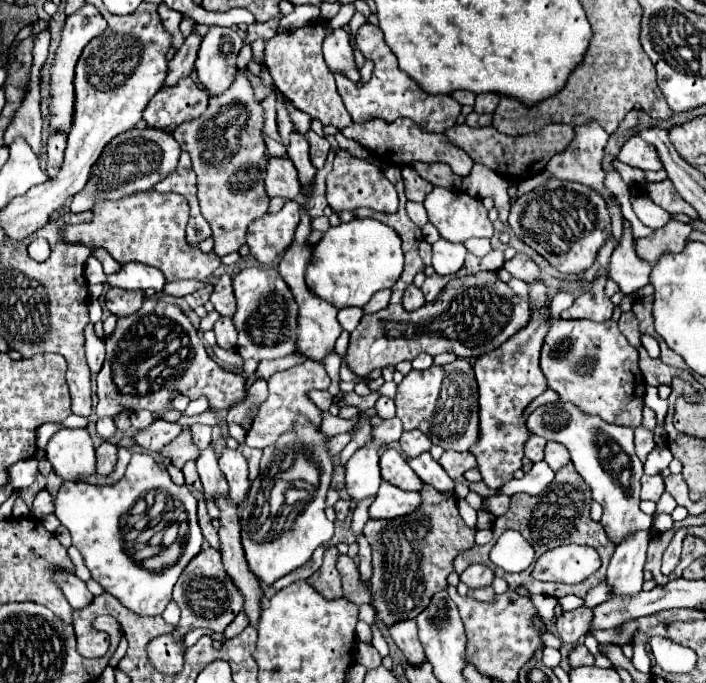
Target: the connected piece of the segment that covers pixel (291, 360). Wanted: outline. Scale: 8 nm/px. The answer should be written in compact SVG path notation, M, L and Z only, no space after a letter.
M294 352L294 354L288 354L288 358L280 358L280 360L274 360L274 362L260 362L256 374L266 380L272 374L276 374L280 370L286 370L286 368L290 368L294 364L300 364L300 362L304 362L304 356L300 356L300 354Z

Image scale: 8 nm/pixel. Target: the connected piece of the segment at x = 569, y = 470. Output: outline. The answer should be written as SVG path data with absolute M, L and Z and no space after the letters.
M568 464L568 466L564 466L564 470L556 472L556 478L552 480L552 484L540 496L528 496L528 494L514 494L512 496L508 512L494 520L494 526L492 526L494 540L492 540L492 544L498 540L498 536L502 532L516 530L534 546L536 558L540 554L544 554L548 548L560 546L560 544L592 546L594 550L598 550L598 554L602 558L602 568L600 568L598 578L588 578L586 580L586 586L592 588L598 582L602 582L602 578L606 576L608 562L614 554L614 544L608 540L600 522L594 522L590 518L590 502L592 502L592 492L590 492L588 484L582 480L582 476L576 472L576 468L572 464Z

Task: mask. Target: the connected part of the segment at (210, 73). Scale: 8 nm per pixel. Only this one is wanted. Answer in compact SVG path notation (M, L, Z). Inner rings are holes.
M212 26L202 38L196 58L196 74L198 82L210 96L220 96L234 82L238 74L236 56L240 48L242 38L230 28Z

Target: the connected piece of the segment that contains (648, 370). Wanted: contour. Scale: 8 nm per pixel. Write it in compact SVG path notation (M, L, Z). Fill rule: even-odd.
M640 346L640 348L638 348L638 354L640 354L640 368L642 368L642 374L644 374L646 384L650 384L650 386L668 384L668 386L670 386L672 376L674 376L672 368L670 368L670 366L666 366L660 358L658 358L658 360L650 358L644 346Z

